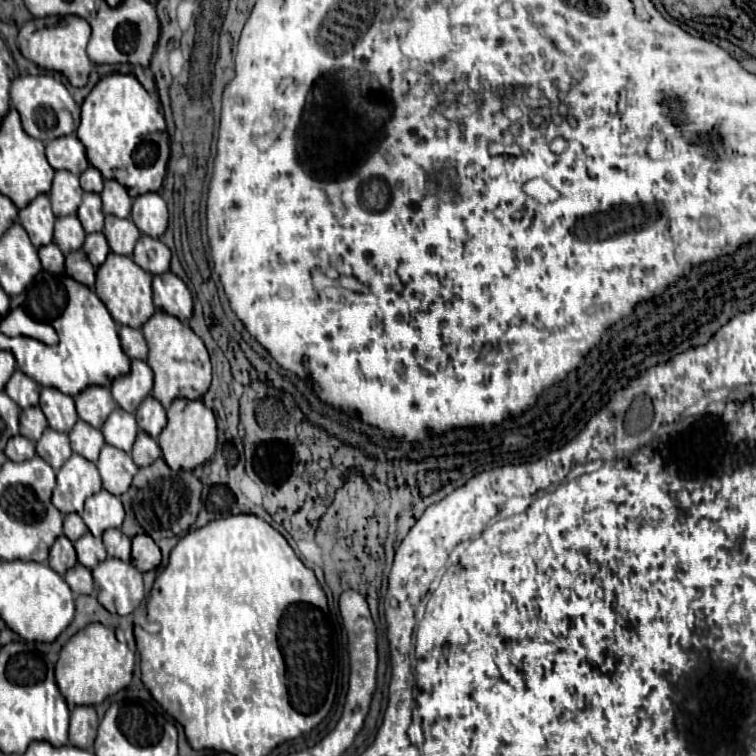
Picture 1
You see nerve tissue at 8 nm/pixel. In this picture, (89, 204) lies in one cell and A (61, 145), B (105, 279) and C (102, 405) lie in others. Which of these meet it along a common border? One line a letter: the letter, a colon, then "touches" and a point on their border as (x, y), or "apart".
A: apart
B: apart
C: apart

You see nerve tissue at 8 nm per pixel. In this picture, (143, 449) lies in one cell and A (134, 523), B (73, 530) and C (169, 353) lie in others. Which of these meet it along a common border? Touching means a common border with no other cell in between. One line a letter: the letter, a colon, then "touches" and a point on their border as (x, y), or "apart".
A: touches (151, 463)
B: apart
C: apart

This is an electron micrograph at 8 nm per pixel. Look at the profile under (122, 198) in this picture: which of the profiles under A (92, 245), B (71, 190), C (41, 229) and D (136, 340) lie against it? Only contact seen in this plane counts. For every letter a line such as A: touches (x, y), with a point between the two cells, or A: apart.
A: apart
B: apart
C: apart
D: apart

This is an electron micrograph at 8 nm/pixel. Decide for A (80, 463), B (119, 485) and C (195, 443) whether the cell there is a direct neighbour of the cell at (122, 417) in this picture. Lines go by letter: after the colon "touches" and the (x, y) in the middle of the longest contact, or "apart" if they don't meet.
A: apart
B: touches (118, 448)
C: apart

